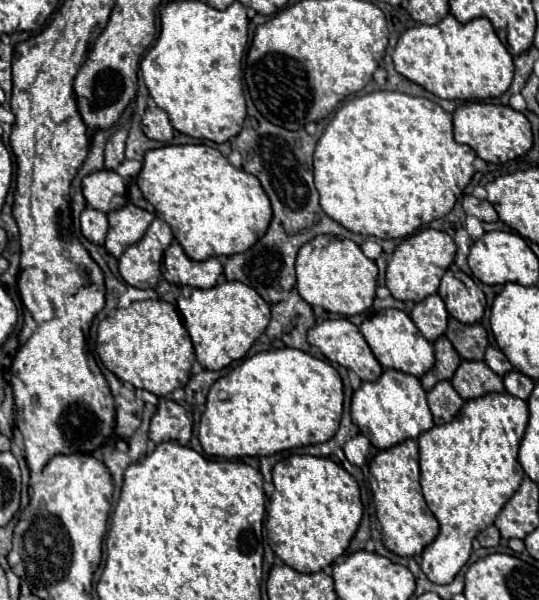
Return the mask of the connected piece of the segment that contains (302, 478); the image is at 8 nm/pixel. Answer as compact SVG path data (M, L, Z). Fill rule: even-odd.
M291 454L273 468L275 492L269 498L267 536L273 552L303 574L321 572L349 548L355 536L363 504L355 478L329 458Z

